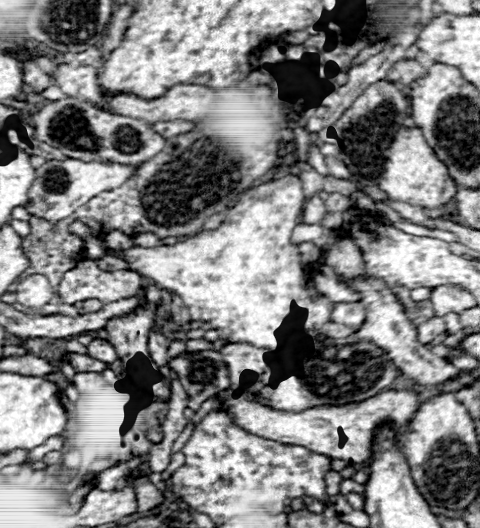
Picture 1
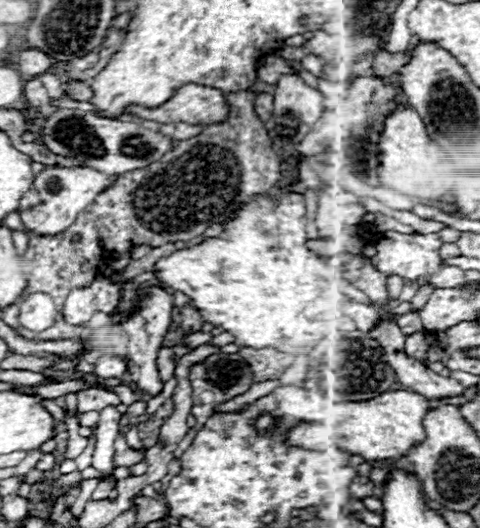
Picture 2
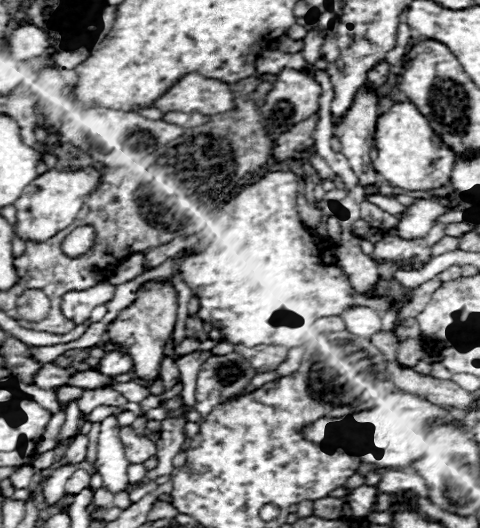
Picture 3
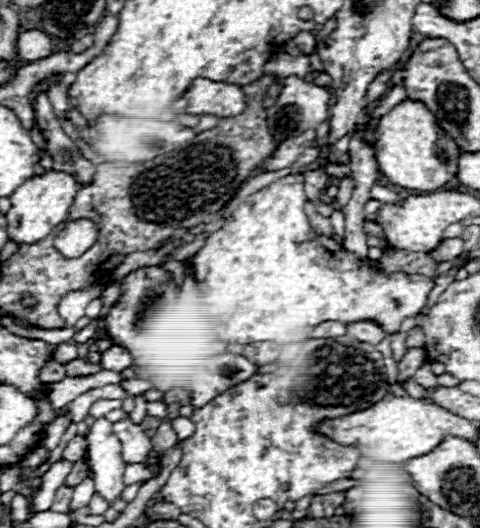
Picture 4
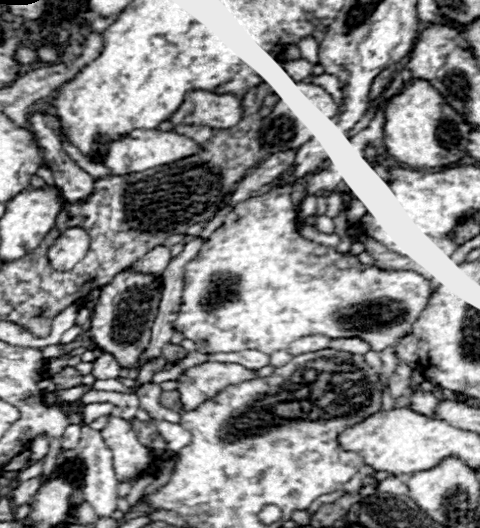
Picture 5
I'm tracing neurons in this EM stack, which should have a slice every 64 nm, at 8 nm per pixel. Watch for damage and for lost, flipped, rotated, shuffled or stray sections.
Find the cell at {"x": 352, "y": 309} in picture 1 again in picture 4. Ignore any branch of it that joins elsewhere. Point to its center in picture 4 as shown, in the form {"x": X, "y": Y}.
{"x": 366, "y": 331}

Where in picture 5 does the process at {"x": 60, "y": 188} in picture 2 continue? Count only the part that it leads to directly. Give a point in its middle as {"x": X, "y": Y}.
{"x": 31, "y": 216}

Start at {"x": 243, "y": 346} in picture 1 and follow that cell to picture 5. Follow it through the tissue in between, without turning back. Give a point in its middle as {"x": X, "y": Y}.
{"x": 253, "y": 359}

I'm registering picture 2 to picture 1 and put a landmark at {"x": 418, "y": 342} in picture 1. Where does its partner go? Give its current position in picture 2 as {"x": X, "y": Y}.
{"x": 410, "y": 350}

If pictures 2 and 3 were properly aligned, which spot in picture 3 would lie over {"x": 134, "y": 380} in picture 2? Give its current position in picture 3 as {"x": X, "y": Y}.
{"x": 137, "y": 378}

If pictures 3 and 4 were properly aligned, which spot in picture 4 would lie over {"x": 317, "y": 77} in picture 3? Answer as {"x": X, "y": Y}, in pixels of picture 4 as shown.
{"x": 322, "y": 81}

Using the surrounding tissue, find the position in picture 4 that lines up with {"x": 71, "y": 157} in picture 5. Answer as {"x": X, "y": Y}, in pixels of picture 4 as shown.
{"x": 77, "y": 149}

